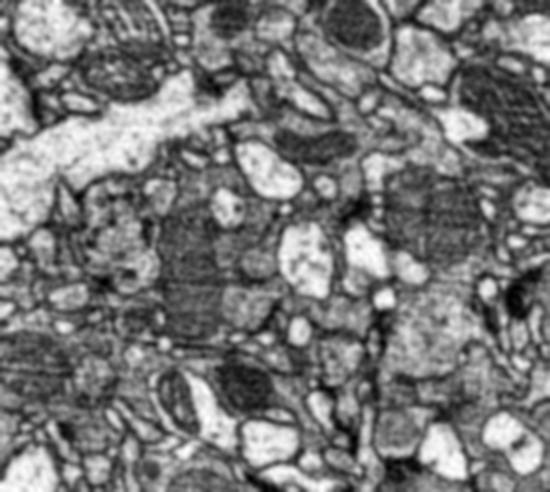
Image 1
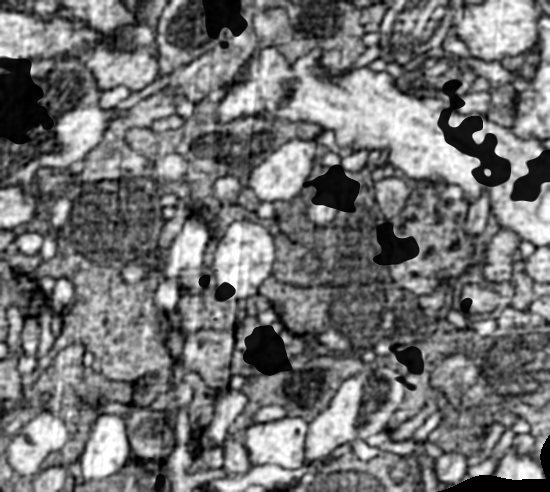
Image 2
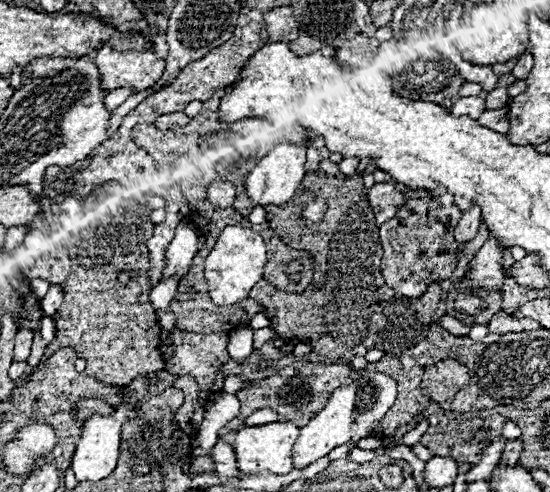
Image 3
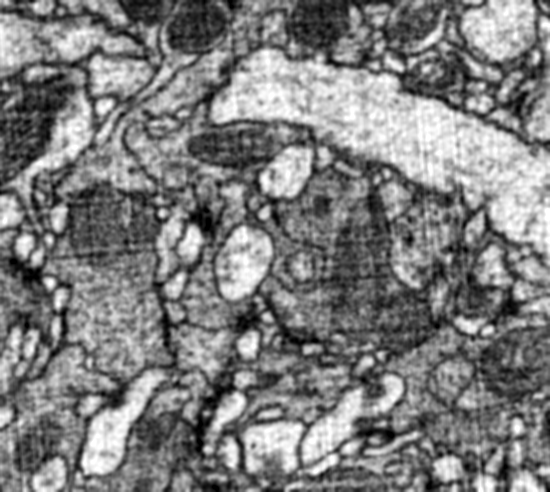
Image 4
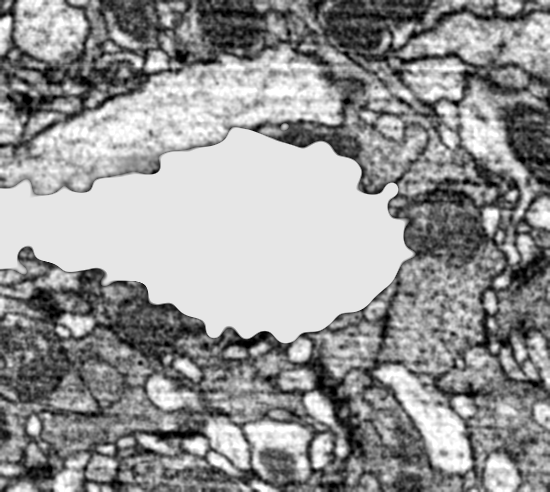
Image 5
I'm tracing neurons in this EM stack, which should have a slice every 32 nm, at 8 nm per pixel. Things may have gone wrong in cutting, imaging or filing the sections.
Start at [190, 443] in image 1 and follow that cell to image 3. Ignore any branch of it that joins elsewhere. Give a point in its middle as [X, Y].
[358, 456]

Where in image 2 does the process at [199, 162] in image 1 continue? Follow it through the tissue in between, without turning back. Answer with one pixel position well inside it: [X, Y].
[356, 161]

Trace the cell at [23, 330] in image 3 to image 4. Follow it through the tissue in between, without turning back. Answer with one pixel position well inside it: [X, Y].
[32, 335]

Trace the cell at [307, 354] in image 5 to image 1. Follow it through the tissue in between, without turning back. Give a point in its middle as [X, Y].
[300, 332]

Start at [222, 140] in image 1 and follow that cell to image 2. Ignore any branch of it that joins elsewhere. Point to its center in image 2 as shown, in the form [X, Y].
[326, 139]

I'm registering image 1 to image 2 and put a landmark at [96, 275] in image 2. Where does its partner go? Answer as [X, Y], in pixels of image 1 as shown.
[453, 275]

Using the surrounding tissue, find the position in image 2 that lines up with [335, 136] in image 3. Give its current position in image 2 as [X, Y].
[343, 132]

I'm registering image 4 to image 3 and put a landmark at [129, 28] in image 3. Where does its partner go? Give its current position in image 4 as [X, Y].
[121, 32]

